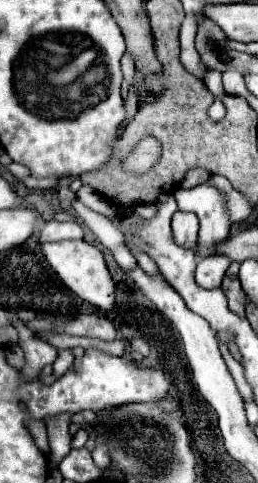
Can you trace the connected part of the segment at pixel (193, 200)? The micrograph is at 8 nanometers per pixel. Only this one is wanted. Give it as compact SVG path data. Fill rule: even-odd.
M205 181L193 189L177 189L175 199L181 211L193 211L199 217L199 255L215 255L213 245L229 237L233 225L227 209L227 195L219 191L211 181Z

